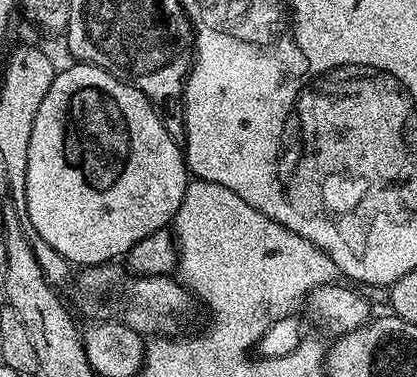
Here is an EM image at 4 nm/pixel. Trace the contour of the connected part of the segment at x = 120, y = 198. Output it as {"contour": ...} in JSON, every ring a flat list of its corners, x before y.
{"contour":[[70,65,74,66,68,67,67,70,59,69,55,73,52,88,48,88,48,96,44,96,44,101,36,112,36,120,32,124,32,140,28,140,26,218,32,224,34,234,52,244,54,251,75,267,104,266,129,254,130,249,140,240,144,240,144,236,152,236,152,232,167,229,173,223,174,214,180,208,180,200,184,200,184,192,188,185,186,159,179,139,170,135,163,115,161,113,158,115,154,111,157,110,155,103,151,102,141,90,122,81,115,74,101,70,99,66]]}

